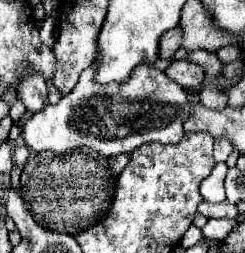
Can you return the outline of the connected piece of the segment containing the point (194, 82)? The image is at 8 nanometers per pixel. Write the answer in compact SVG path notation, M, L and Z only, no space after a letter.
M173 60L165 74L175 80L179 86L183 86L185 90L193 90L193 88L201 88L203 80L205 80L205 70L203 66L195 64L195 62L189 62L189 60Z

